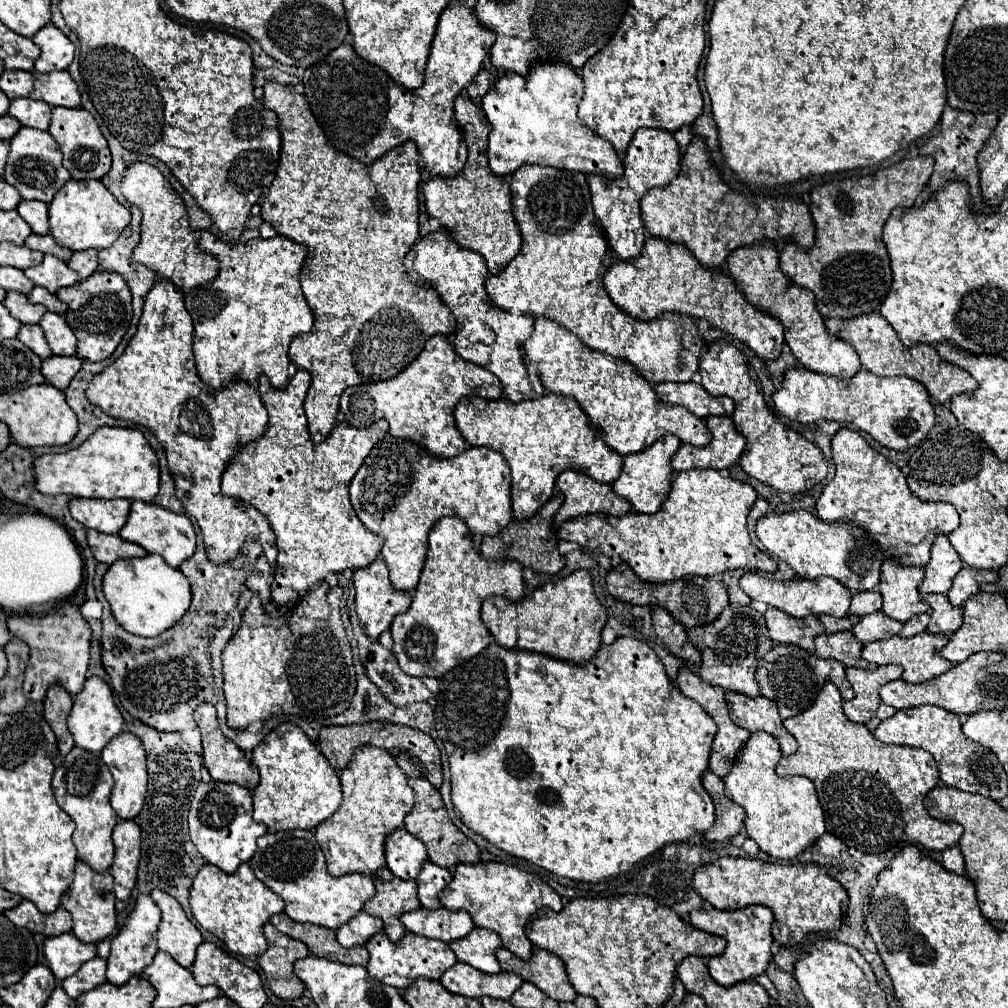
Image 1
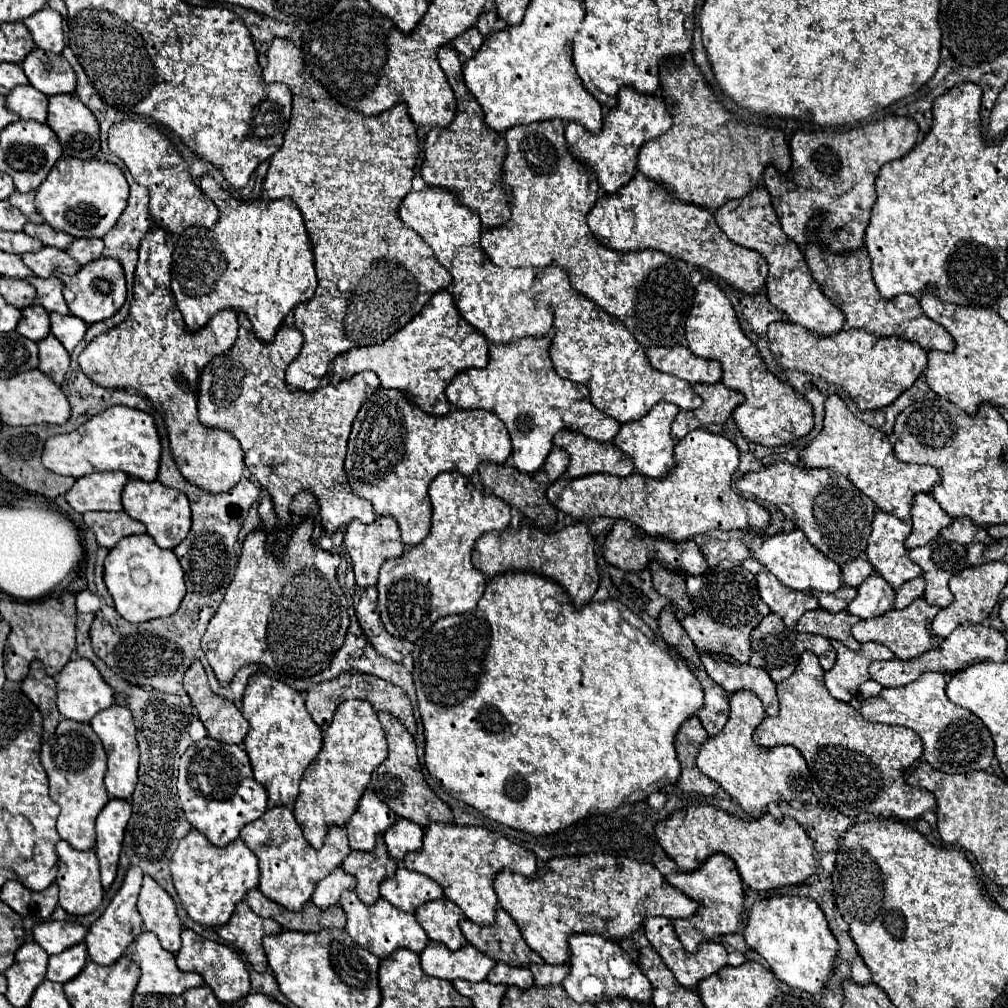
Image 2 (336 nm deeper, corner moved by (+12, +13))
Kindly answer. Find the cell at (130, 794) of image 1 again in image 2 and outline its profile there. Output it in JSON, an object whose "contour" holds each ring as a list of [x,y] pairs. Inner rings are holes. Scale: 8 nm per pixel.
{"contour":[[[112,705],[110,709],[100,711],[92,721],[90,721],[94,733],[100,737],[106,755],[108,755],[108,771],[104,777],[104,785],[110,793],[110,797],[116,799],[128,799],[138,783],[138,743],[136,743],[136,727],[132,721],[132,713],[120,705]]]}

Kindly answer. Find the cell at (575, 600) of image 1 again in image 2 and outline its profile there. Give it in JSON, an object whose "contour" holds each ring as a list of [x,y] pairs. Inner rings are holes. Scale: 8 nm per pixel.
{"contour":[[[574,523],[558,533],[544,533],[532,525],[522,525],[518,531],[506,529],[504,533],[482,535],[472,553],[472,565],[490,581],[496,575],[510,571],[528,571],[556,581],[570,597],[574,607],[584,607],[592,601],[598,589],[598,565],[594,555],[594,539],[586,523]]]}

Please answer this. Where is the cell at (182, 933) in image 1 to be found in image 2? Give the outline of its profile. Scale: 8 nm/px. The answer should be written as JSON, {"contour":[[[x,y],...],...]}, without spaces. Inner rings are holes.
{"contour":[[[144,877],[142,881],[138,911],[144,919],[146,931],[156,933],[162,947],[170,953],[176,953],[180,949],[182,933],[182,923],[176,915],[176,903],[152,877]]]}

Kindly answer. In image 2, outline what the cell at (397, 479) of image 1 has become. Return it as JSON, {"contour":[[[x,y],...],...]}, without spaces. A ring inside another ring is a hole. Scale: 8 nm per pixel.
{"contour":[[[380,387],[354,419],[348,439],[346,477],[352,493],[368,499],[378,517],[394,517],[402,543],[414,547],[430,531],[428,485],[436,475],[460,473],[472,477],[480,463],[506,463],[508,457],[510,435],[494,413],[452,409],[444,417],[432,417],[416,409],[404,393]]]}

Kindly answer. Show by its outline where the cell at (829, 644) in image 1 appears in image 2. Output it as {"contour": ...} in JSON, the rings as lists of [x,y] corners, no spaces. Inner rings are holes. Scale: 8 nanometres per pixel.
{"contour":[[[814,609],[804,613],[804,617],[800,617],[796,629],[800,633],[816,633],[828,639],[836,639],[842,641],[848,649],[856,651],[860,649],[860,643],[852,637],[850,627],[854,623],[858,623],[860,619],[850,615],[848,611],[840,611],[840,613],[828,613],[824,609]]]}

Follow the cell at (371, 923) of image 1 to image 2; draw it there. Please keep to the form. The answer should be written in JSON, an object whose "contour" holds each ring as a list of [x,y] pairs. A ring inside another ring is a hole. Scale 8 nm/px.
{"contour":[[[338,867],[336,871],[332,871],[332,875],[324,877],[318,883],[318,887],[316,887],[314,895],[312,895],[312,901],[314,901],[314,905],[318,909],[326,911],[328,907],[338,905],[340,895],[344,891],[354,891],[354,887],[356,887],[356,879],[352,879],[352,875],[344,873],[344,869]]]}

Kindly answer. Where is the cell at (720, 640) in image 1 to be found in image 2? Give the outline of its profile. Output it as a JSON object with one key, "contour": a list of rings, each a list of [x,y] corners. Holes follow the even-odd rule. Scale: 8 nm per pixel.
{"contour":[[[722,561],[710,567],[704,575],[686,579],[686,593],[694,605],[694,615],[682,621],[686,633],[694,641],[700,653],[730,657],[738,663],[750,661],[750,633],[758,623],[770,613],[770,609],[760,601],[756,579],[750,571],[730,561]]]}

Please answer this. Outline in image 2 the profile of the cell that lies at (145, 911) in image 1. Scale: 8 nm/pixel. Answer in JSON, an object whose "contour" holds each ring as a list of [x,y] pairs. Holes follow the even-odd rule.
{"contour":[[[130,867],[130,871],[126,873],[126,879],[124,879],[120,891],[114,895],[114,899],[110,901],[106,911],[90,927],[84,943],[88,947],[88,957],[94,963],[98,963],[98,965],[112,965],[118,957],[124,955],[126,947],[142,933],[142,917],[140,917],[140,913],[136,909],[136,899],[138,899],[138,893],[140,893],[140,885],[142,885],[142,871],[140,871],[140,867]]]}

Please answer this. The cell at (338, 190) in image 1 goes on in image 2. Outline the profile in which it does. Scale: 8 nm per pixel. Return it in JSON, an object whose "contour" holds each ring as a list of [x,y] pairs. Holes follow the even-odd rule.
{"contour":[[[274,39],[266,57],[268,65],[262,71],[264,81],[286,83],[292,91],[294,103],[284,143],[270,157],[270,167],[262,187],[270,199],[288,197],[302,211],[318,275],[314,297],[294,309],[296,329],[302,331],[304,345],[300,355],[286,369],[286,383],[310,393],[320,387],[322,377],[338,355],[354,347],[368,347],[390,339],[422,311],[436,291],[448,289],[452,277],[436,261],[424,239],[408,229],[398,217],[398,203],[412,189],[410,183],[418,157],[418,137],[406,107],[396,105],[376,117],[364,119],[364,115],[340,107],[324,89],[320,89],[320,83],[306,73],[300,49],[290,41]]]}

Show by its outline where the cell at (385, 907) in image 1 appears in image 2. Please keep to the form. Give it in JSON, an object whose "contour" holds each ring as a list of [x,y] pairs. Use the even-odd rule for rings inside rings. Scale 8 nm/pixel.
{"contour":[[[380,837],[376,841],[374,851],[362,853],[362,851],[352,851],[344,863],[342,869],[348,875],[354,875],[358,885],[356,885],[356,895],[360,897],[362,903],[374,905],[380,899],[380,883],[384,879],[392,879],[396,873],[398,863],[388,855],[386,843]]]}

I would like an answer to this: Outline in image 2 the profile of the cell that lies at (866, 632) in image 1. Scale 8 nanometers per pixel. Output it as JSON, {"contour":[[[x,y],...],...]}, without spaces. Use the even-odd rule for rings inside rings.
{"contour":[[[876,571],[858,587],[856,599],[848,605],[848,611],[860,619],[872,619],[894,609],[894,589],[876,575]]]}

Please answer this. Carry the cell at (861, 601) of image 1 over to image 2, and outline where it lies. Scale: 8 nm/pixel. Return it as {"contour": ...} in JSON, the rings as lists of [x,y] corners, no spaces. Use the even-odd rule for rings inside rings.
{"contour":[[[852,559],[848,563],[842,565],[842,581],[846,587],[860,587],[864,583],[864,579],[868,579],[868,575],[872,575],[872,565],[868,563],[868,559]]]}

